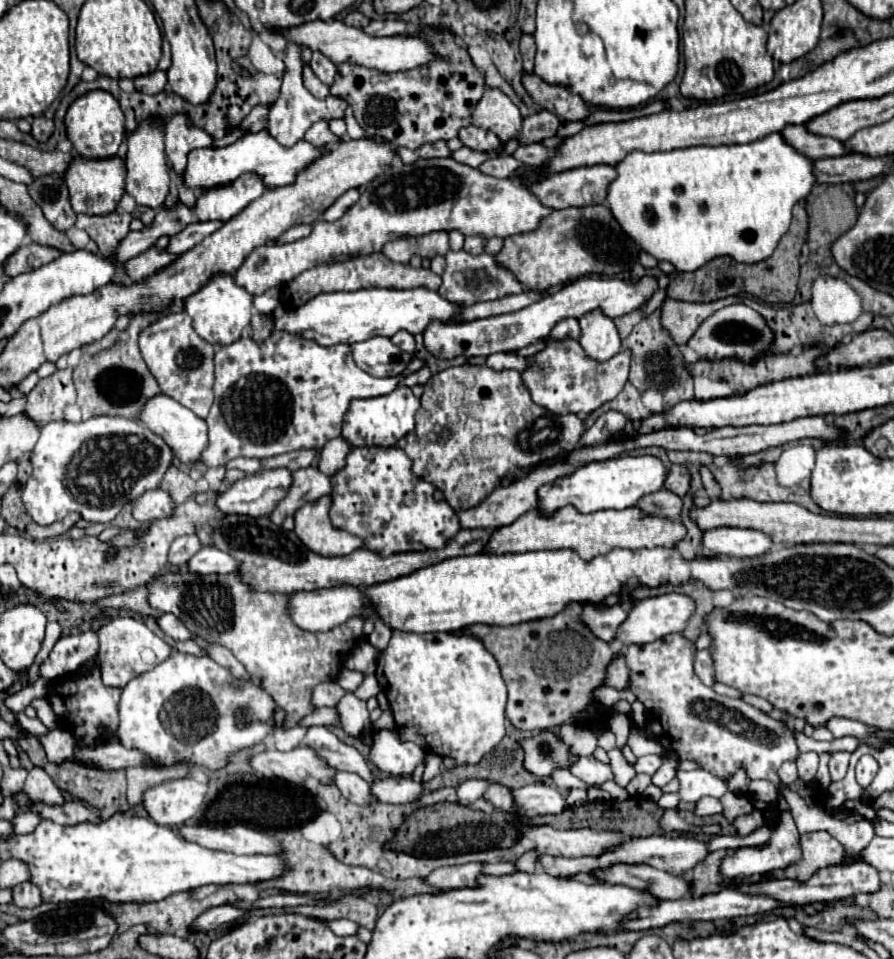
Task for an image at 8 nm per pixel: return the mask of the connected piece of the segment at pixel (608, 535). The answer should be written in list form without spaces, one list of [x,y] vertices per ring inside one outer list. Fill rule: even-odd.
[[[563,507],[551,517],[539,517],[535,509],[523,513],[515,523],[499,527],[495,537],[491,537],[491,549],[487,553],[523,553],[539,549],[575,549],[583,559],[603,555],[615,547],[623,549],[655,549],[655,547],[673,547],[679,539],[685,537],[685,527],[665,517],[647,515],[637,507],[627,507],[623,511],[597,511],[583,515],[577,509]]]

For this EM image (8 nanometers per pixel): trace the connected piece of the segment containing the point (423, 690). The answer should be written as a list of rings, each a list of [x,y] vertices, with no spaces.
[[[393,631],[385,651],[377,659],[377,681],[389,699],[397,731],[405,741],[413,741],[427,753],[451,755],[459,765],[477,763],[505,737],[505,703],[507,689],[497,659],[487,651],[483,641],[469,633],[407,633]]]

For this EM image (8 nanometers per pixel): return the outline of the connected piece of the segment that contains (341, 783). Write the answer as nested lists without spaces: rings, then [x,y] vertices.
[[[349,771],[335,773],[335,785],[343,793],[343,797],[349,799],[351,803],[365,805],[365,803],[373,801],[371,791],[369,791],[369,783],[363,781],[357,773],[349,773]]]

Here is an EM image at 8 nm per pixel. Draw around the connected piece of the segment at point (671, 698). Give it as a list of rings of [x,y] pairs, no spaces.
[[[671,633],[667,637],[657,639],[649,645],[631,645],[625,653],[627,665],[631,669],[631,691],[637,699],[647,707],[649,727],[653,731],[653,739],[665,747],[665,751],[675,751],[681,759],[689,759],[699,763],[703,769],[711,771],[717,777],[733,775],[739,767],[747,769],[749,779],[767,779],[779,785],[777,769],[787,759],[797,759],[799,749],[791,737],[791,731],[763,711],[751,707],[743,699],[731,699],[717,695],[711,687],[705,687],[691,669],[691,653],[695,653],[693,641],[685,639],[681,633]]]

